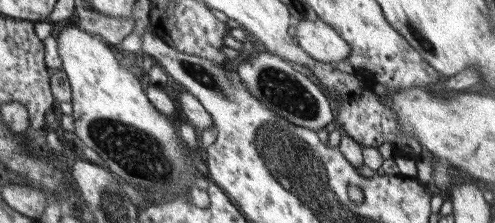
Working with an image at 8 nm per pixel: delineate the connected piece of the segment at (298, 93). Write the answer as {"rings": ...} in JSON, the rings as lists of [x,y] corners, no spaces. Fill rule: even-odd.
{"rings":[[[254,51],[251,59],[239,64],[237,74],[240,76],[241,82],[250,90],[252,97],[256,97],[271,111],[285,117],[295,126],[317,131],[336,120],[332,101],[328,101],[320,88],[306,75],[295,71],[286,60],[273,53]]]}

